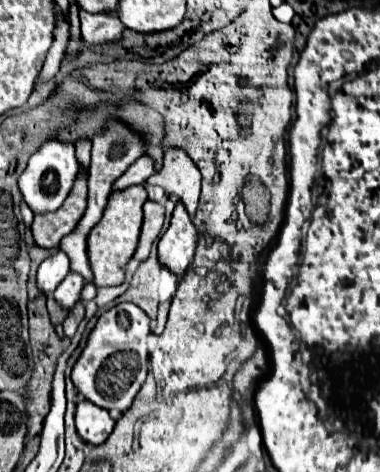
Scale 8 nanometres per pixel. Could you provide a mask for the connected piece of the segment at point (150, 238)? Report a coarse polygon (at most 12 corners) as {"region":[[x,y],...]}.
{"region":[[159,202],[143,204],[143,226],[137,260],[147,258],[151,244],[161,234],[165,208]]}

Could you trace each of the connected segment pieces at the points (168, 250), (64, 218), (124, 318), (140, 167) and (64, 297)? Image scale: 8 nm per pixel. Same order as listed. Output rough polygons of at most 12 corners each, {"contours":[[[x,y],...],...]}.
{"contours":[[[177,202],[159,240],[159,264],[181,282],[193,260],[197,228]],[[81,170],[55,214],[35,214],[35,244],[57,248],[87,208],[87,172]],[[101,314],[71,380],[113,416],[149,372],[149,316]],[[141,156],[115,182],[115,190],[143,184],[153,174],[153,160]],[[69,272],[55,288],[53,298],[61,308],[71,310],[81,302],[85,286],[79,274]]]}

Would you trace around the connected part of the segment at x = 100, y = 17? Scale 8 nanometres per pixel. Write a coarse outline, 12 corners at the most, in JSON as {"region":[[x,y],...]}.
{"region":[[79,12],[87,46],[117,42],[123,24],[117,14]]}

